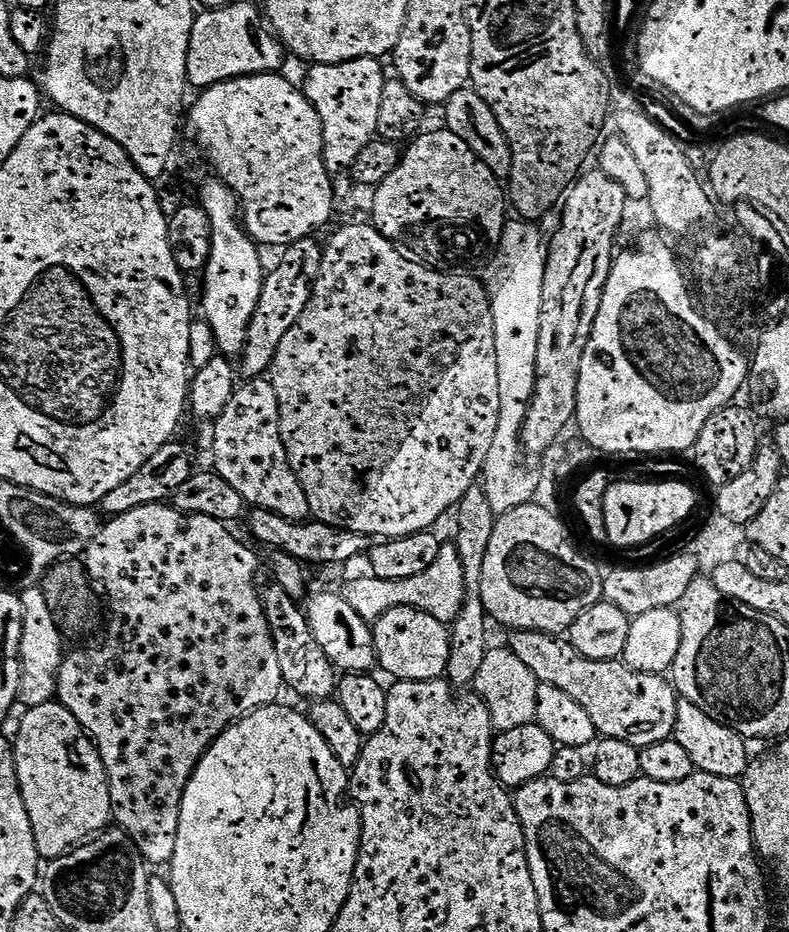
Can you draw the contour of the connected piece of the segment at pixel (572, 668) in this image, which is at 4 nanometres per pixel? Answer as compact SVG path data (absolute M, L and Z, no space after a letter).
M513 631L511 633L512 641L510 641L510 647L512 653L518 658L522 658L523 664L527 666L530 670L530 674L534 674L537 680L542 684L549 684L554 686L558 690L562 690L562 694L570 694L570 698L574 698L574 702L578 702L578 706L582 706L582 710L586 710L586 714L590 714L590 722L594 722L597 733L601 737L607 738L609 740L617 740L618 742L626 742L630 746L642 749L646 746L654 746L658 742L663 740L673 739L675 730L678 728L678 720L676 724L676 700L678 701L678 693L671 683L664 676L647 676L641 672L630 672L627 671L620 662L613 662L610 660L587 660L582 654L578 654L578 650L574 650L572 645L565 642L563 639L557 638L555 635L549 634L547 632L517 632Z

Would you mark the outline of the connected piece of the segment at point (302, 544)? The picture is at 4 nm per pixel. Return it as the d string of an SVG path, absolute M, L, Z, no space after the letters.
M264 508L251 509L247 513L247 520L248 530L256 541L266 545L266 548L288 553L288 555L307 565L332 566L344 564L360 554L361 556L365 555L374 544L371 537L359 535L356 532L331 527L317 520L295 522L284 519L272 511L266 511Z

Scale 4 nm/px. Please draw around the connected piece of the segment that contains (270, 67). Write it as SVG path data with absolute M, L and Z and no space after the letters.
M230 2L225 8L204 10L197 15L190 34L190 50L188 51L188 82L193 89L203 90L213 84L221 84L227 80L236 80L240 76L267 76L281 71L286 49L276 39L271 27L266 23L261 9L252 4L236 4Z

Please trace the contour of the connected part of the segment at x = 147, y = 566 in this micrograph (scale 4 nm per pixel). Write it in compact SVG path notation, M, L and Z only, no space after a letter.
M164 502L143 504L121 511L119 516L111 517L96 533L82 557L84 566L88 569L88 577L99 585L103 599L105 596L112 607L112 625L108 628L108 637L105 638L104 645L97 652L69 651L65 655L60 664L60 673L56 676L56 696L59 704L66 706L66 710L70 710L74 718L78 718L78 722L100 752L108 775L112 820L132 837L141 856L152 866L155 864L168 866L172 863L174 842L178 834L180 803L192 777L192 771L204 757L204 751L243 716L264 708L267 704L277 703L281 699L280 688L285 687L282 666L278 666L278 650L274 650L270 626L260 601L261 589L258 584L256 588L256 556L242 541L235 540L228 530L230 528L227 523L212 517L191 516Z

